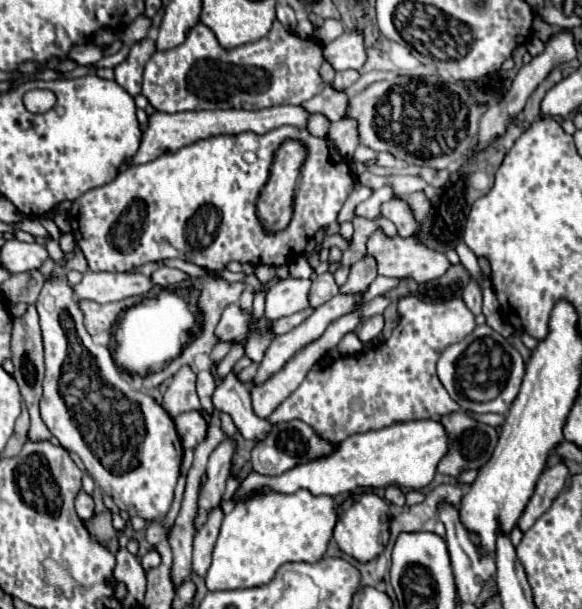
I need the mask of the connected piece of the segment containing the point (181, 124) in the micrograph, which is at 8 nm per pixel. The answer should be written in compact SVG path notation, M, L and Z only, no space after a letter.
M277 105L277 107L267 107L261 111L241 111L241 109L227 109L227 111L187 111L187 113L159 113L155 111L149 117L149 127L143 131L143 141L137 151L137 155L131 159L131 165L141 165L147 161L157 159L159 155L165 153L175 153L181 147L193 145L195 141L207 139L207 137L217 137L217 135L239 135L245 131L253 131L257 135L269 133L277 127L291 125L297 129L305 129L309 123L311 113L303 109L301 105Z

